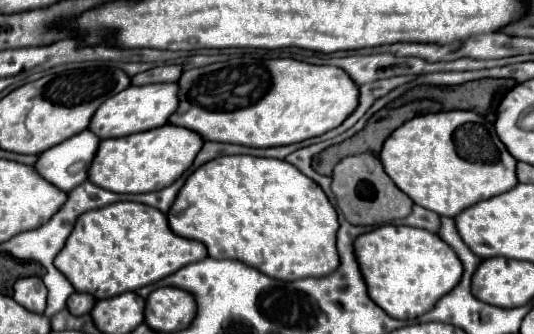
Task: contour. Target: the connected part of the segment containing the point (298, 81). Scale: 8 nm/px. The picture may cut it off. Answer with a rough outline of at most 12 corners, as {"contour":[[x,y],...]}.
{"contour":[[239,57],[183,71],[171,125],[299,143],[359,103],[345,71]]}

